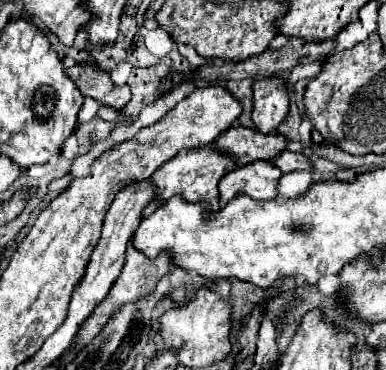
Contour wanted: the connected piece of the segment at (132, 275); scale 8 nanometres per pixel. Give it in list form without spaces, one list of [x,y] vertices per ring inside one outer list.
[[[130,242],[130,244],[128,244],[126,264],[124,264],[124,268],[122,268],[122,274],[120,274],[118,280],[114,282],[114,286],[112,286],[112,290],[108,292],[106,300],[100,302],[100,304],[96,306],[96,310],[92,312],[92,316],[84,322],[84,326],[80,328],[80,332],[78,332],[78,336],[76,336],[76,342],[84,348],[96,334],[100,334],[100,328],[108,322],[108,318],[114,314],[116,308],[120,308],[124,302],[136,302],[136,300],[142,298],[144,294],[152,292],[152,290],[156,288],[158,280],[168,272],[168,268],[170,268],[170,254],[168,254],[168,252],[162,252],[156,260],[148,260],[144,254],[138,254],[138,250],[134,250],[134,246],[132,246],[132,242]]]

